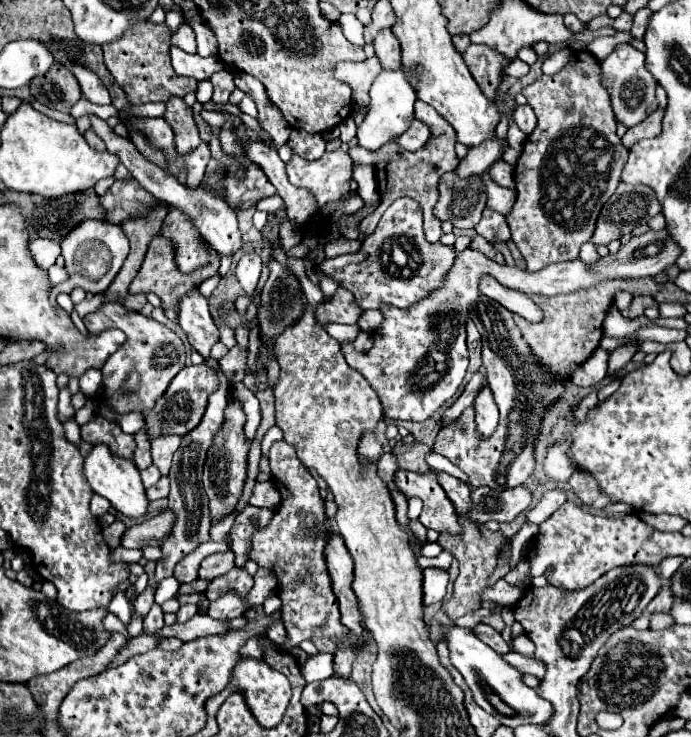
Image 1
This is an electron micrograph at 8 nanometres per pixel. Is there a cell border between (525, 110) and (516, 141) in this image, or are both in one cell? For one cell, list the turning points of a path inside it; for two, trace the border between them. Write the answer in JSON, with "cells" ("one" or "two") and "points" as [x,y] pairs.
{"cells":"two","points":[[511,118],[515,121],[515,124],[517,124],[517,126],[521,129],[521,132],[524,132],[526,135],[528,135]]}

